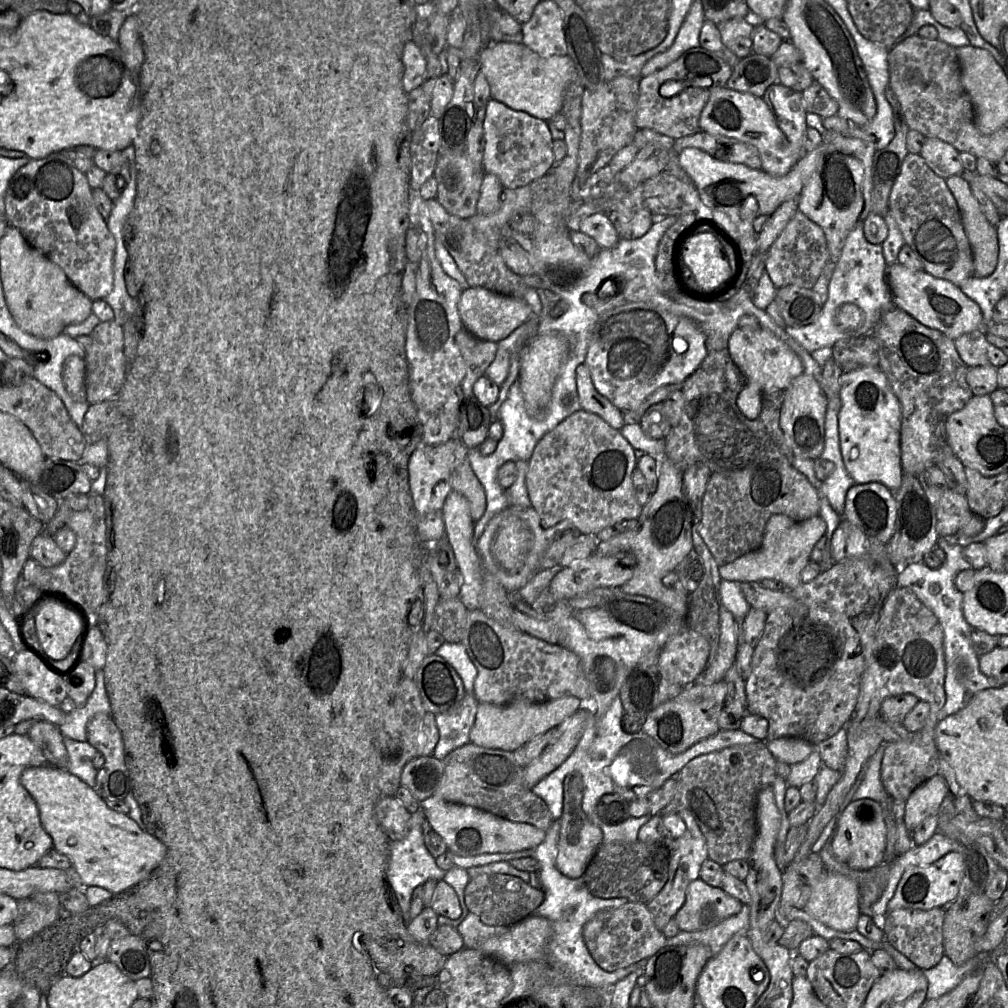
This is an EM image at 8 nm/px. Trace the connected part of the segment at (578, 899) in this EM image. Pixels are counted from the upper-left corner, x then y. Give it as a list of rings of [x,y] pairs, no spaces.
[[[554,821],[545,832],[544,841],[534,850],[534,857],[540,863],[538,876],[544,892],[544,901],[534,914],[546,918],[551,925],[552,935],[548,943],[547,954],[543,964],[548,965],[559,973],[567,973],[593,986],[600,987],[605,993],[610,993],[612,987],[636,969],[644,969],[647,960],[639,961],[628,967],[608,972],[599,967],[590,955],[583,938],[584,925],[598,912],[616,909],[627,902],[626,898],[602,899],[593,896],[587,889],[584,877],[571,879],[564,876],[556,867],[558,855],[558,840],[560,821]]]

